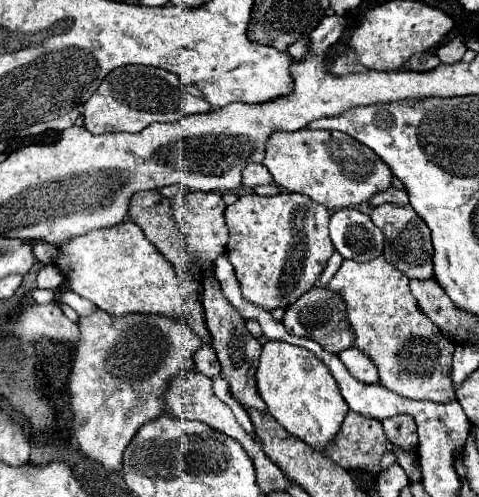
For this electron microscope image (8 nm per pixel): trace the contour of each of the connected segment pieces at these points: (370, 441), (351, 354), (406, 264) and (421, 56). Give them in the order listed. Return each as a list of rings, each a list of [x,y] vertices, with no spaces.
[[[350,413],[346,415],[344,423],[342,423],[342,429],[338,431],[334,443],[324,449],[324,455],[328,455],[336,465],[340,465],[342,469],[346,471],[352,471],[355,469],[370,469],[370,471],[378,471],[378,463],[380,463],[380,471],[386,471],[390,465],[396,463],[396,457],[398,457],[398,463],[402,465],[402,469],[408,473],[408,477],[412,481],[420,481],[420,467],[416,463],[416,455],[414,453],[406,453],[402,449],[396,449],[392,443],[388,443],[388,439],[384,437],[384,429],[380,425],[380,421],[376,419],[370,419],[370,417],[360,417],[358,413]]]
[[[348,347],[340,353],[340,359],[344,361],[344,365],[348,367],[348,371],[352,373],[352,377],[356,377],[362,383],[378,383],[378,369],[376,365],[372,365],[370,357],[366,357],[366,353],[360,353],[360,349],[356,347]]]
[[[384,203],[372,209],[370,213],[374,225],[384,233],[384,257],[388,261],[388,255],[392,257],[392,265],[402,271],[408,279],[430,279],[434,275],[432,271],[432,239],[430,229],[424,225],[424,221],[418,217],[418,213],[410,205],[392,205]]]
[[[424,51],[424,53],[416,53],[412,55],[406,63],[404,63],[404,69],[408,71],[430,71],[430,69],[436,69],[440,65],[440,59],[436,57],[434,51]]]

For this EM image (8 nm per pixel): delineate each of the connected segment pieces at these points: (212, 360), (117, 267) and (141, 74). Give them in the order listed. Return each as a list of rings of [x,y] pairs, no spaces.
[[[202,345],[194,353],[194,365],[196,365],[196,371],[206,375],[206,377],[220,375],[220,363],[218,363],[216,353],[214,353],[214,349],[210,345]]]
[[[128,221],[108,229],[96,229],[70,239],[58,247],[58,251],[60,255],[54,259],[54,267],[66,277],[70,291],[92,301],[98,309],[104,309],[110,315],[156,313],[180,317],[184,301],[180,277],[176,277],[172,263],[158,253],[136,223]]]
[[[126,65],[118,67],[96,89],[96,93],[84,103],[84,127],[94,133],[112,133],[112,131],[126,131],[126,133],[140,133],[150,123],[170,123],[180,121],[186,115],[200,115],[208,113],[212,107],[200,99],[190,95],[182,81],[168,73],[166,69],[158,67],[142,67],[142,65]]]

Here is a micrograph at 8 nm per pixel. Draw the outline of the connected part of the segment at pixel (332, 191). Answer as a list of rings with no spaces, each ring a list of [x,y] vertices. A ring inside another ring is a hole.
[[[276,131],[268,139],[262,163],[272,173],[276,185],[292,193],[308,195],[312,201],[328,205],[330,209],[344,209],[368,203],[368,197],[372,193],[388,189],[392,181],[390,169],[372,149],[360,145],[356,139],[340,131]]]

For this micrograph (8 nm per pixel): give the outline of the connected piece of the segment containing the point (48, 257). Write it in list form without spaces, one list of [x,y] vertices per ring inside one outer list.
[[[34,243],[32,245],[32,253],[44,265],[52,265],[52,255],[58,255],[56,249],[54,249],[54,245],[50,245],[50,243]]]

